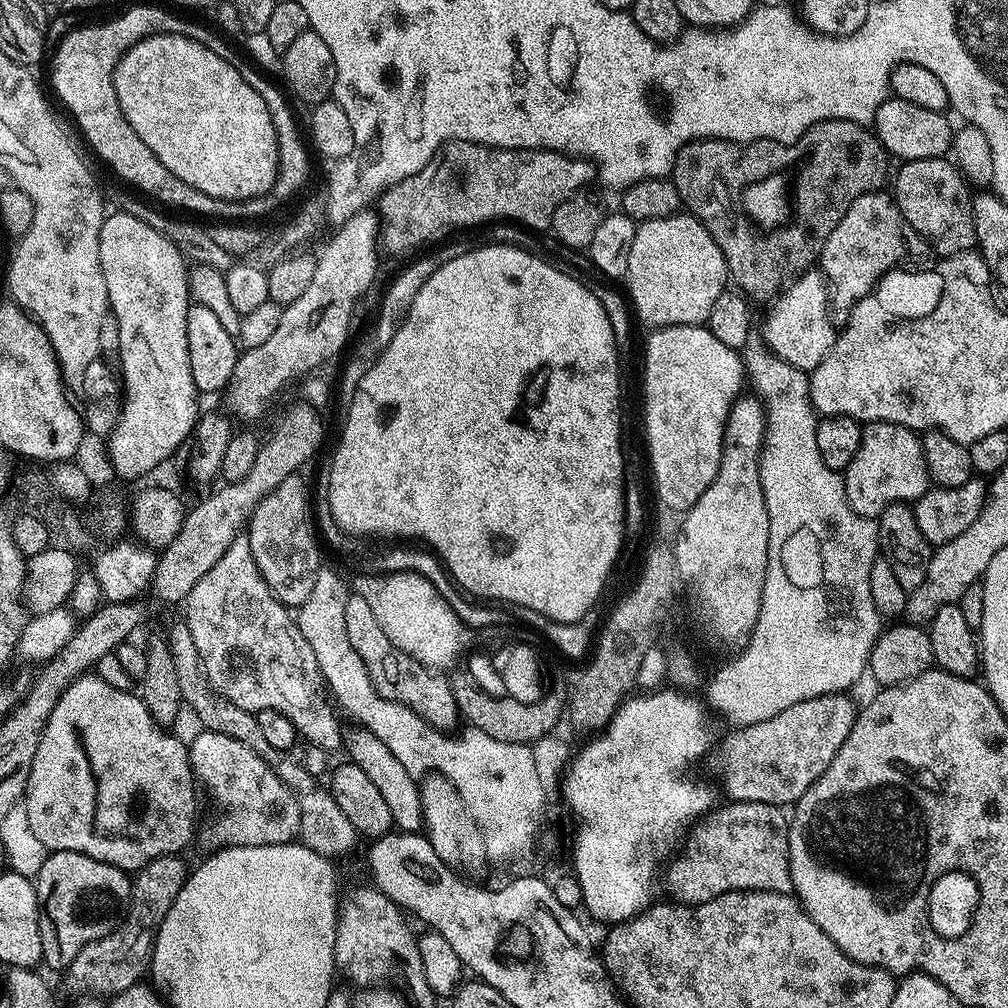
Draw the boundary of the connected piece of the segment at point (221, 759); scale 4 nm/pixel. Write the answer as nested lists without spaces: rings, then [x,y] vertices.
[[[198,731],[188,744],[192,773],[199,787],[216,799],[224,813],[205,830],[209,849],[237,846],[291,844],[300,835],[300,811],[296,794],[278,778],[278,774],[256,752],[252,744],[243,744],[241,737]]]

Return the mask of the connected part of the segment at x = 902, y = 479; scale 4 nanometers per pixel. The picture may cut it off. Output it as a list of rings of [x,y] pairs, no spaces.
[[[868,424],[861,431],[858,454],[854,454],[850,466],[844,469],[842,479],[846,498],[860,516],[878,518],[891,504],[915,502],[930,487],[921,437],[913,429],[903,428],[900,424]]]

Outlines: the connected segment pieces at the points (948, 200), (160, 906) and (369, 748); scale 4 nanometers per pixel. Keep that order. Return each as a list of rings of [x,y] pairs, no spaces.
[[[939,156],[938,158],[922,158],[921,160],[905,160],[899,165],[900,169],[895,169],[894,180],[896,176],[896,192],[894,191],[894,199],[896,205],[900,207],[900,213],[906,218],[906,222],[910,222],[910,226],[914,226],[914,230],[922,239],[928,243],[929,249],[934,253],[937,252],[937,257],[943,258],[946,256],[953,256],[959,252],[971,252],[976,248],[976,231],[974,230],[974,214],[972,213],[972,197],[973,193],[970,191],[970,185],[964,179],[964,175],[956,169],[956,165],[952,163],[951,159]]]
[[[176,854],[159,856],[131,877],[132,897],[120,923],[110,934],[87,944],[67,968],[66,976],[74,987],[85,988],[88,991],[85,993],[100,998],[111,998],[145,979],[152,963],[152,947],[162,926],[162,918],[170,914],[170,906],[178,890],[182,890],[188,880],[189,865],[184,865],[180,859]]]
[[[352,726],[349,729],[349,732],[347,729],[342,736],[343,751],[348,751],[347,759],[356,764],[358,770],[364,771],[370,777],[370,782],[374,782],[374,787],[381,792],[383,800],[386,801],[386,807],[390,809],[393,825],[401,832],[420,832],[424,828],[424,815],[422,814],[417,777],[408,772],[406,766],[402,766],[402,762],[398,762],[398,758],[394,758],[394,754],[390,754],[390,746],[386,746],[386,742],[382,742],[380,738],[374,738],[374,734],[370,734],[368,728]]]

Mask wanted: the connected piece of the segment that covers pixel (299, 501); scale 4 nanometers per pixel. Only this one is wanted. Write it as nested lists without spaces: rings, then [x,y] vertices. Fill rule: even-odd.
[[[300,474],[290,476],[276,489],[271,490],[270,494],[266,494],[258,502],[246,523],[250,554],[254,554],[254,562],[262,574],[266,586],[270,586],[272,593],[289,610],[299,609],[300,605],[306,602],[306,598],[310,598],[310,593],[314,590],[314,582],[318,579],[318,570],[322,566],[322,560],[320,560],[322,540],[318,535],[317,521],[314,515],[314,496],[310,491],[310,484],[308,486],[302,476]]]

